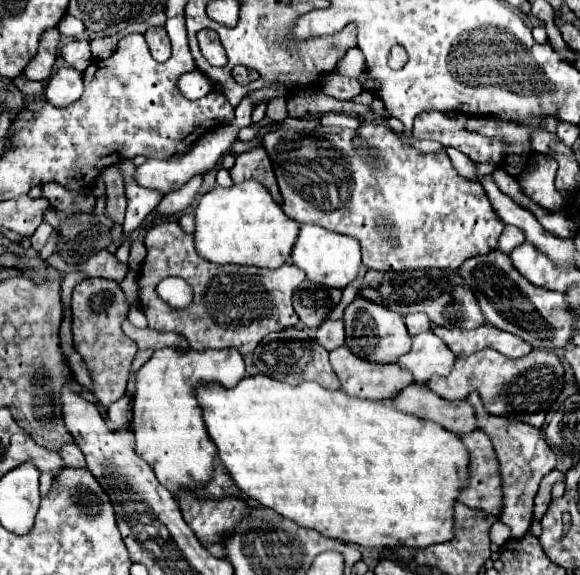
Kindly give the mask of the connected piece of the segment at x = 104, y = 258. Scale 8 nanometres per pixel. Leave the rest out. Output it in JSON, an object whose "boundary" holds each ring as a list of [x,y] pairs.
{"boundary":[[[108,249],[98,251],[96,255],[92,255],[86,263],[80,265],[68,265],[64,263],[60,257],[52,257],[50,259],[54,267],[58,267],[62,273],[74,273],[80,271],[86,277],[104,277],[104,279],[114,279],[114,281],[122,281],[128,273],[128,263],[120,263],[116,259],[116,255],[112,255]]]}

